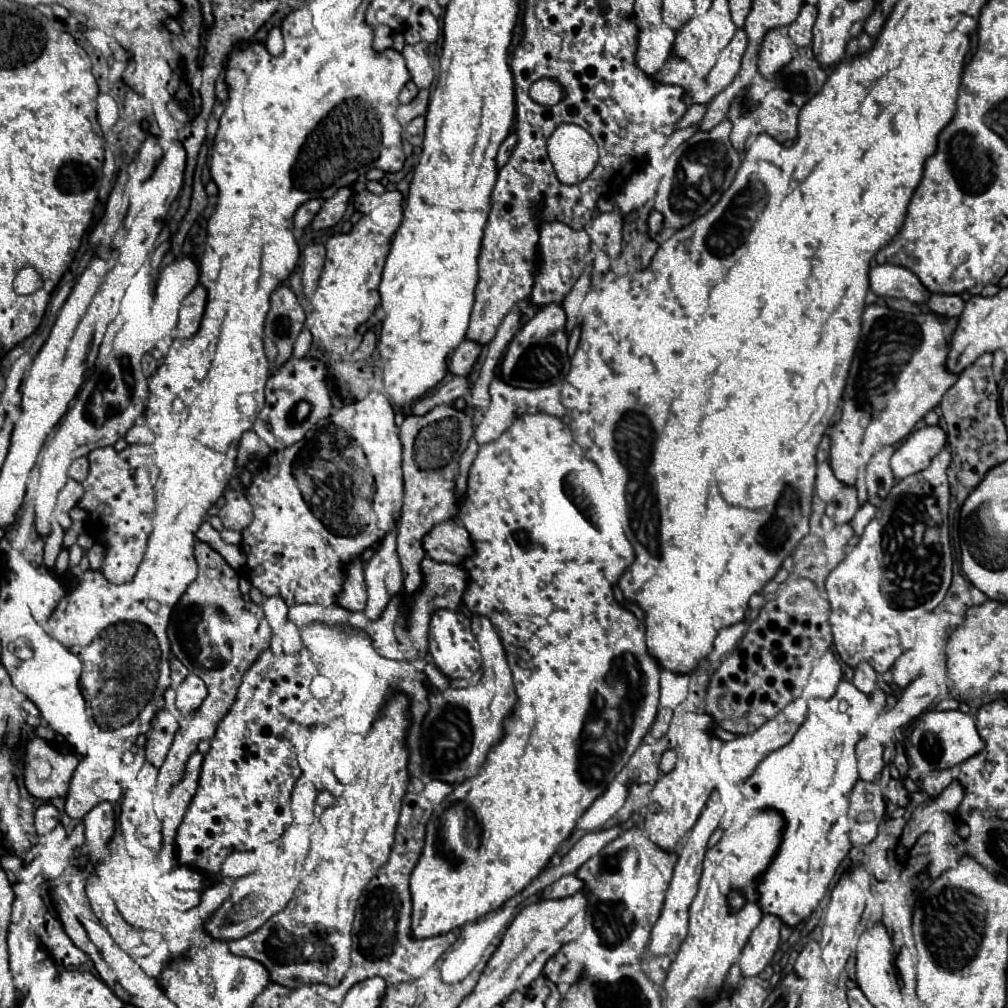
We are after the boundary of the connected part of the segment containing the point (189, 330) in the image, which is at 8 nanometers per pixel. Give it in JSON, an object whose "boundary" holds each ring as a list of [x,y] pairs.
{"boundary":[[[198,285],[182,303],[180,321],[178,321],[178,337],[190,339],[200,331],[200,323],[204,317],[204,309],[208,303],[208,289]]]}

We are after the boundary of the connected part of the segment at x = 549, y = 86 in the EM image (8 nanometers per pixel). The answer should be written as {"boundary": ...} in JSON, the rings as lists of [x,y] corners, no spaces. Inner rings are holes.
{"boundary":[[[538,79],[530,87],[530,97],[542,105],[556,105],[562,97],[562,89],[552,79]]]}

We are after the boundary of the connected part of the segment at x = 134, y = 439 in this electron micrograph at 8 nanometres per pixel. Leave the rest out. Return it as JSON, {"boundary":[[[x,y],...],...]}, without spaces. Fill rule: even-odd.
{"boundary":[[[134,425],[128,433],[126,433],[126,443],[128,445],[134,445],[134,443],[152,443],[154,441],[154,433],[144,425],[144,427],[140,427],[140,425]]]}

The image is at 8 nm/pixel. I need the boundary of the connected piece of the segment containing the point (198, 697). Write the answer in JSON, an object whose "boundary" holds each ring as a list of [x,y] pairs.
{"boundary":[[[188,675],[178,687],[176,687],[176,709],[182,715],[192,713],[202,699],[206,697],[206,685],[202,683],[202,679],[198,679],[196,675]]]}

